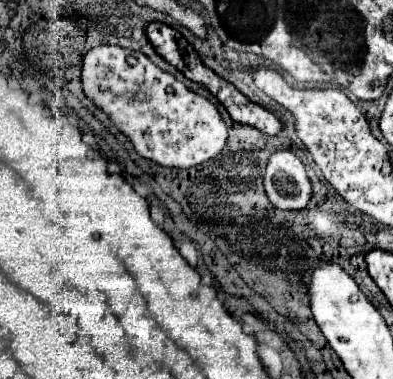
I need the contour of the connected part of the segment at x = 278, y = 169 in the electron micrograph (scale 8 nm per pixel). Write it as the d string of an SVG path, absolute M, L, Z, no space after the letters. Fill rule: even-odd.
M275 152L267 164L263 186L277 210L303 210L311 200L311 180L293 152Z

